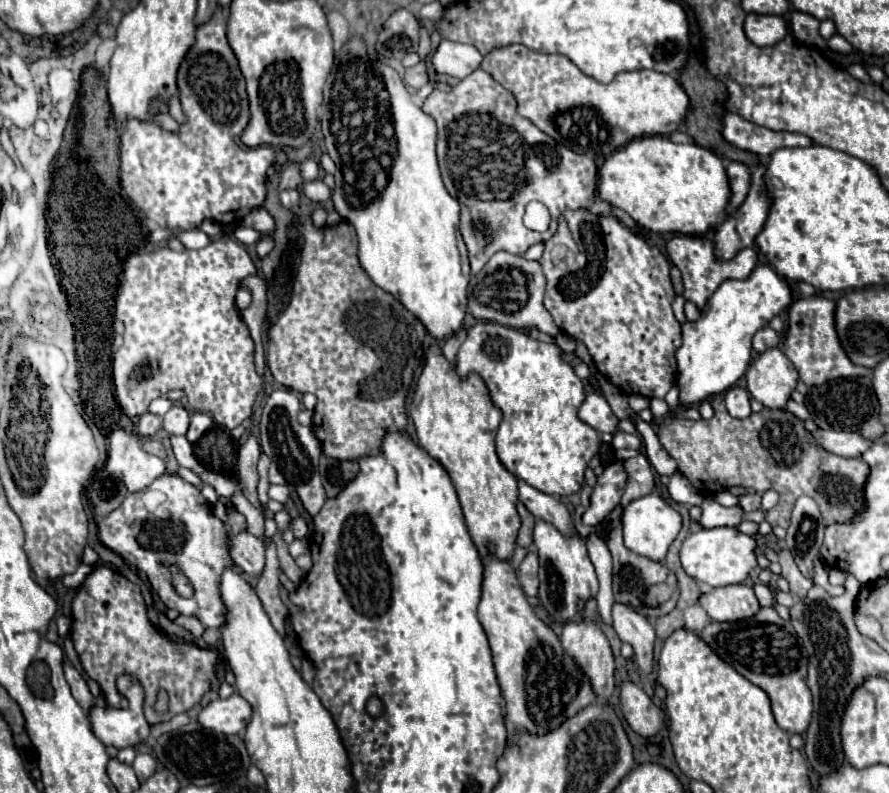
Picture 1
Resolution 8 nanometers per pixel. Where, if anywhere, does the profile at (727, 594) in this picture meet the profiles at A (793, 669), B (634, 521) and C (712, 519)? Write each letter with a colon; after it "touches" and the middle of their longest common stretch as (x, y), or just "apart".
A: touches (737, 620)
B: apart
C: apart

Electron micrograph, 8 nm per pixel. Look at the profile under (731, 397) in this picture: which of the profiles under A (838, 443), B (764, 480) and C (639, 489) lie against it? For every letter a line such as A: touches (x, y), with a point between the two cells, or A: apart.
A: apart
B: touches (730, 414)
C: apart

